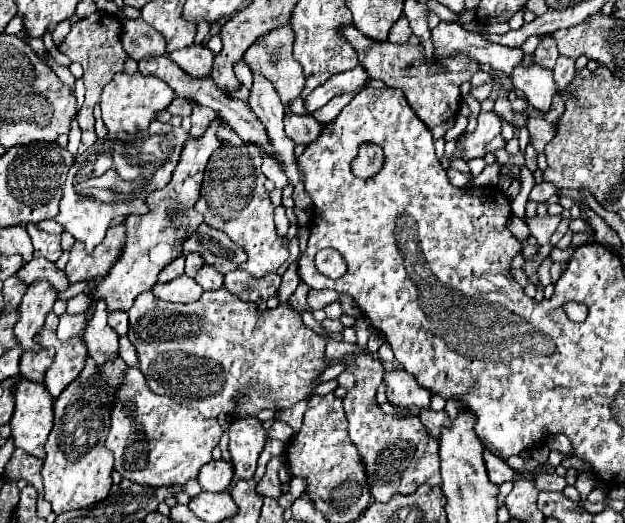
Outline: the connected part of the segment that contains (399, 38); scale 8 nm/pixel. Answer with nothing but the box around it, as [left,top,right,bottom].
[390,16,412,44]

